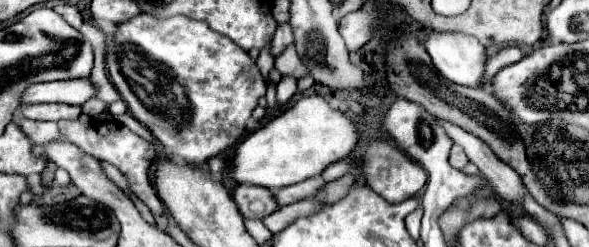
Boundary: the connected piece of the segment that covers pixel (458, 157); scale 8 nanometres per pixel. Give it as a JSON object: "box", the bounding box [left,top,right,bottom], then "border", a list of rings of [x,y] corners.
{"box":[450,146,468,170],"border":[[[452,146],[452,152],[450,152],[450,164],[458,170],[462,170],[466,164],[468,164],[468,158],[464,154],[464,150],[460,146]]]}

